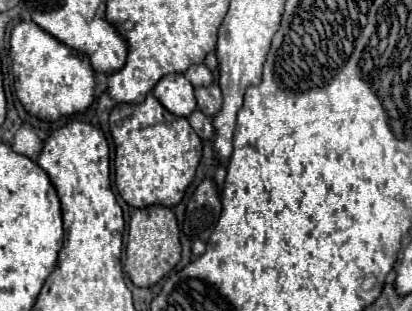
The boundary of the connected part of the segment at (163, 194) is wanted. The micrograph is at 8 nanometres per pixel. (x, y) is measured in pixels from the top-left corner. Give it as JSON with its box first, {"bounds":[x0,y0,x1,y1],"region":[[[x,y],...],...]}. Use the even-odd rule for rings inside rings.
{"bounds":[110,94,202,208],"region":[[[152,94],[142,104],[116,104],[110,112],[110,134],[116,148],[116,188],[134,208],[162,204],[174,208],[186,194],[202,156],[202,142],[186,118],[168,112]]]}

